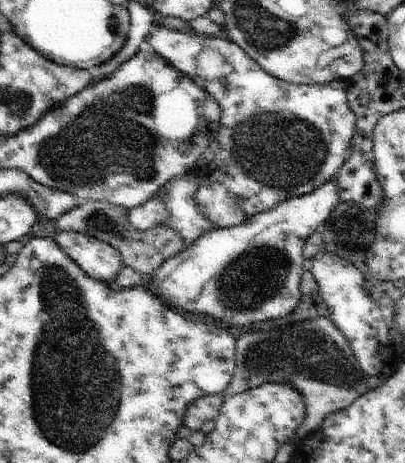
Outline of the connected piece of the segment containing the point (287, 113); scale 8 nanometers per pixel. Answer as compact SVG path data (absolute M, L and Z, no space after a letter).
M155 24L144 41L144 47L164 57L191 81L199 80L201 89L207 90L219 104L220 126L216 138L220 150L207 166L195 174L198 177L195 193L197 211L217 227L239 225L251 215L273 209L286 199L315 191L323 183L335 180L337 171L352 154L351 139L358 121L349 107L343 82L297 85L283 81L263 71L259 63L225 35L205 37L189 28L175 31Z

